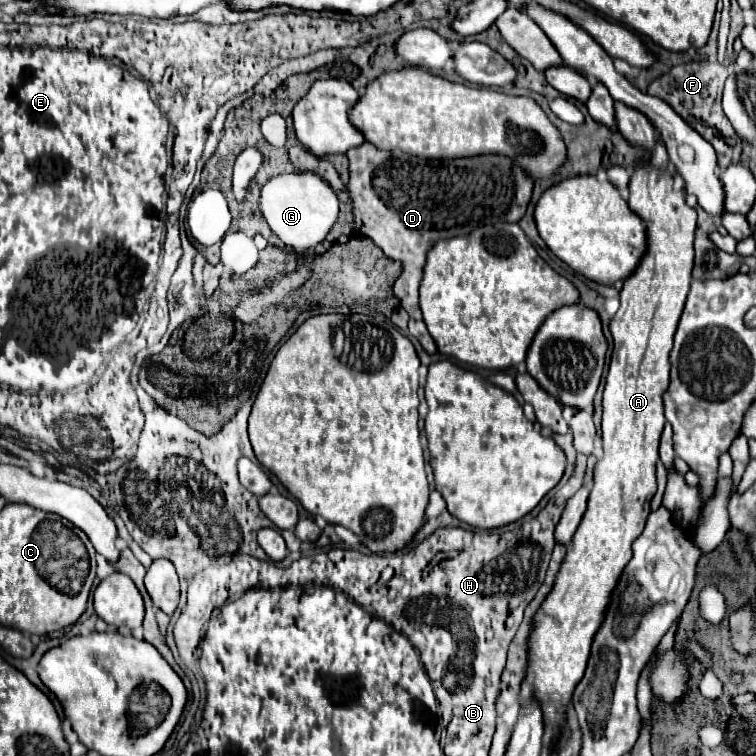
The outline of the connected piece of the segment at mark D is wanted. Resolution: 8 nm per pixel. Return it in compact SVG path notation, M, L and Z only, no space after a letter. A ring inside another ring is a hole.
M362 143L346 153L350 161L350 179L348 185L338 185L338 191L348 191L352 199L352 215L354 215L354 231L374 241L376 247L384 251L386 257L402 263L402 275L396 279L392 291L400 299L400 307L414 319L422 319L418 307L418 291L404 291L404 289L418 289L422 267L426 259L426 251L438 239L466 235L480 225L490 223L518 223L526 213L530 195L532 195L532 177L524 173L524 169L506 155L476 155L476 157L462 157L462 159L422 159L408 155L404 151L380 151L370 143Z

